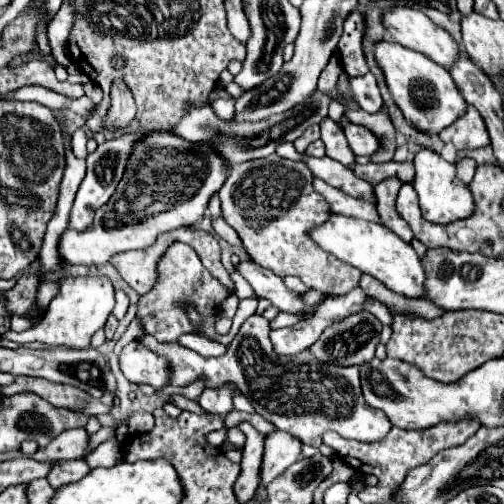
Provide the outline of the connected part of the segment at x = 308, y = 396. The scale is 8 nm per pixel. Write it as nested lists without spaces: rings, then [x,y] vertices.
[[[253,314],[241,324],[239,332],[229,344],[229,350],[219,358],[203,358],[179,344],[161,344],[147,334],[135,340],[143,342],[143,346],[155,354],[167,358],[171,386],[187,386],[199,376],[205,376],[207,386],[213,388],[233,382],[253,404],[257,414],[275,424],[279,430],[293,434],[303,444],[319,448],[327,430],[333,430],[343,438],[375,442],[381,440],[393,426],[381,410],[369,408],[365,404],[357,366],[327,366],[313,358],[309,350],[303,350],[295,356],[277,356],[269,340],[269,320],[265,320],[261,314]]]

